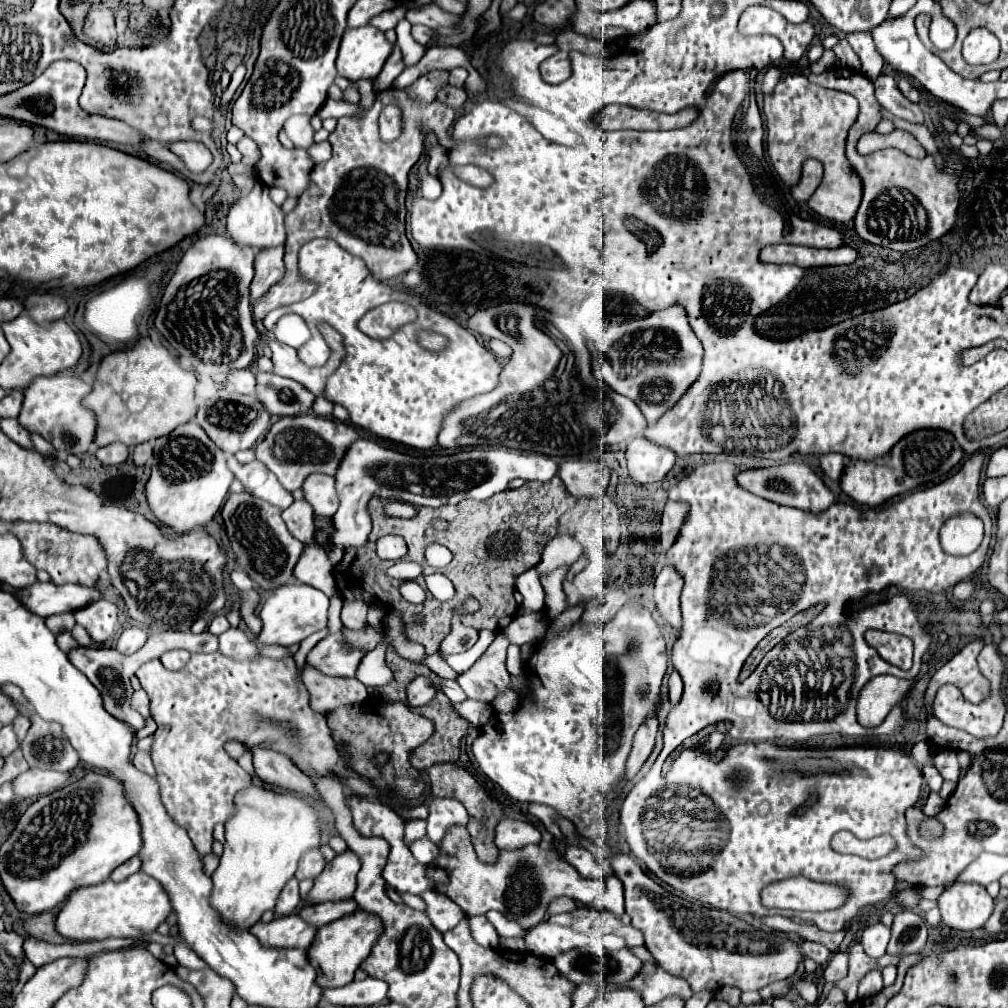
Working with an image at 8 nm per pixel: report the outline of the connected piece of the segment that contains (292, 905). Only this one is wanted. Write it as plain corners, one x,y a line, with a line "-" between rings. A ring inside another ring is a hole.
292,877
288,881
288,885
284,885
280,897
278,897
278,903
276,903
276,915
290,915
298,909
300,905
300,891
298,891
298,879

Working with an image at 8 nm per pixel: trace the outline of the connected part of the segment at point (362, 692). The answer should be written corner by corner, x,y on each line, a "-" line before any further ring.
304,665
302,681
310,691
310,705
318,713
332,713
340,705
354,705
368,699
366,685
354,677
328,677
312,665

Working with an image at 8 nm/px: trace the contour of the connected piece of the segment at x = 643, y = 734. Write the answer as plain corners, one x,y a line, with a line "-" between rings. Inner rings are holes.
650,715
644,721
644,727
638,729
636,737
634,737
634,747
630,751
628,763
626,763
626,781
632,781
634,775
642,769
642,765
646,763
646,759
650,757
656,736
658,733
658,720
655,715

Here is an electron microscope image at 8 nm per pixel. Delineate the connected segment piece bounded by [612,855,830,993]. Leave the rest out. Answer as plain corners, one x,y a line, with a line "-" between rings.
618,855
618,859
612,861
612,867
614,867
614,873
624,883
626,913
632,917
632,925
644,933
644,941
646,941
648,951
660,961
660,967
664,971
674,973
676,977
684,977
694,993
718,991
726,985
738,987
740,991
760,991
762,987
766,987
772,981
792,977
804,959
814,959
818,965
828,963
830,951
824,945
820,945
816,941
798,941
796,943
796,939
790,939
786,933
760,931
760,929
754,929
750,923
746,923
730,913
724,913
720,909
710,909
710,907
700,905
700,903
690,903
688,899
682,899
682,897
666,891
662,885
658,885
628,855

